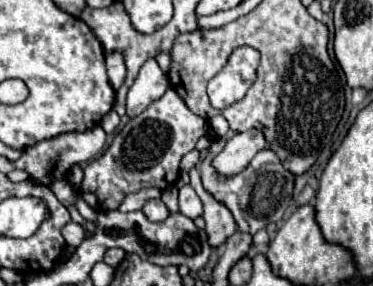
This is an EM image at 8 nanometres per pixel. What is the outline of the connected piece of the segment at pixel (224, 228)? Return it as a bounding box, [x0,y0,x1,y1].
[189,169,237,247]

